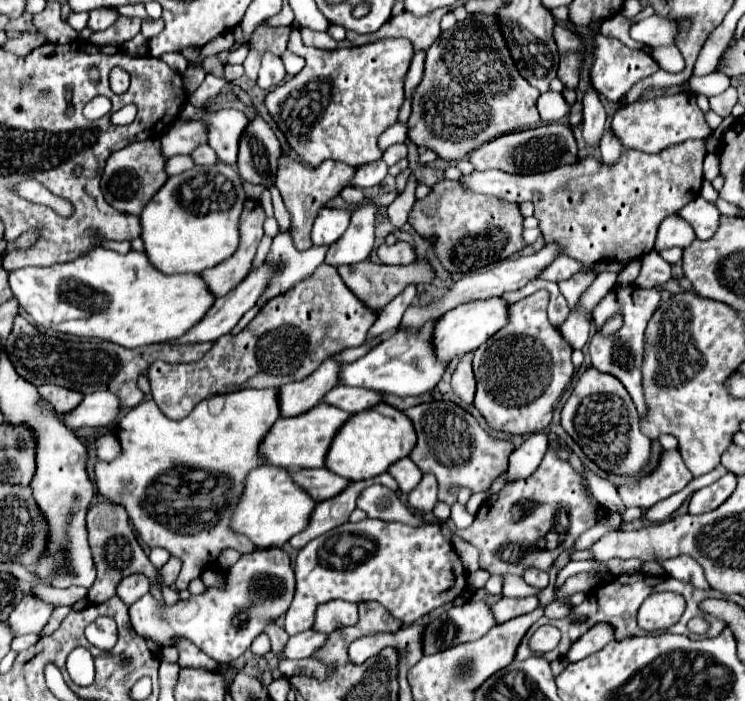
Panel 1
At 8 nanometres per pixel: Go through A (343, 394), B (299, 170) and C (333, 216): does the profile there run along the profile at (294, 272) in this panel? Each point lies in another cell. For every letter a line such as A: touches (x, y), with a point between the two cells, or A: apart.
A: apart
B: touches (295, 246)
C: touches (321, 244)

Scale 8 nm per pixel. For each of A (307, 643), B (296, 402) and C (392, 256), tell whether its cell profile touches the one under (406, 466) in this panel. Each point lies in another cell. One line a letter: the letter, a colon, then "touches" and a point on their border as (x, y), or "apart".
A: apart
B: apart
C: apart

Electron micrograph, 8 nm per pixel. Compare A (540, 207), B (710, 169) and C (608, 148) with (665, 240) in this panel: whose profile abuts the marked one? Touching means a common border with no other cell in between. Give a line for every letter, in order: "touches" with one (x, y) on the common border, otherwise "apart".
A: touches (659, 226)
B: apart
C: apart

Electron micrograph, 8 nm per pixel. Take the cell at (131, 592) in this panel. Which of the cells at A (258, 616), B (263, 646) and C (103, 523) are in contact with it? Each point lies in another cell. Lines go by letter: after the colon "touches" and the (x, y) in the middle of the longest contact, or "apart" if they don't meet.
A: touches (139, 598)
B: apart
C: touches (130, 575)

